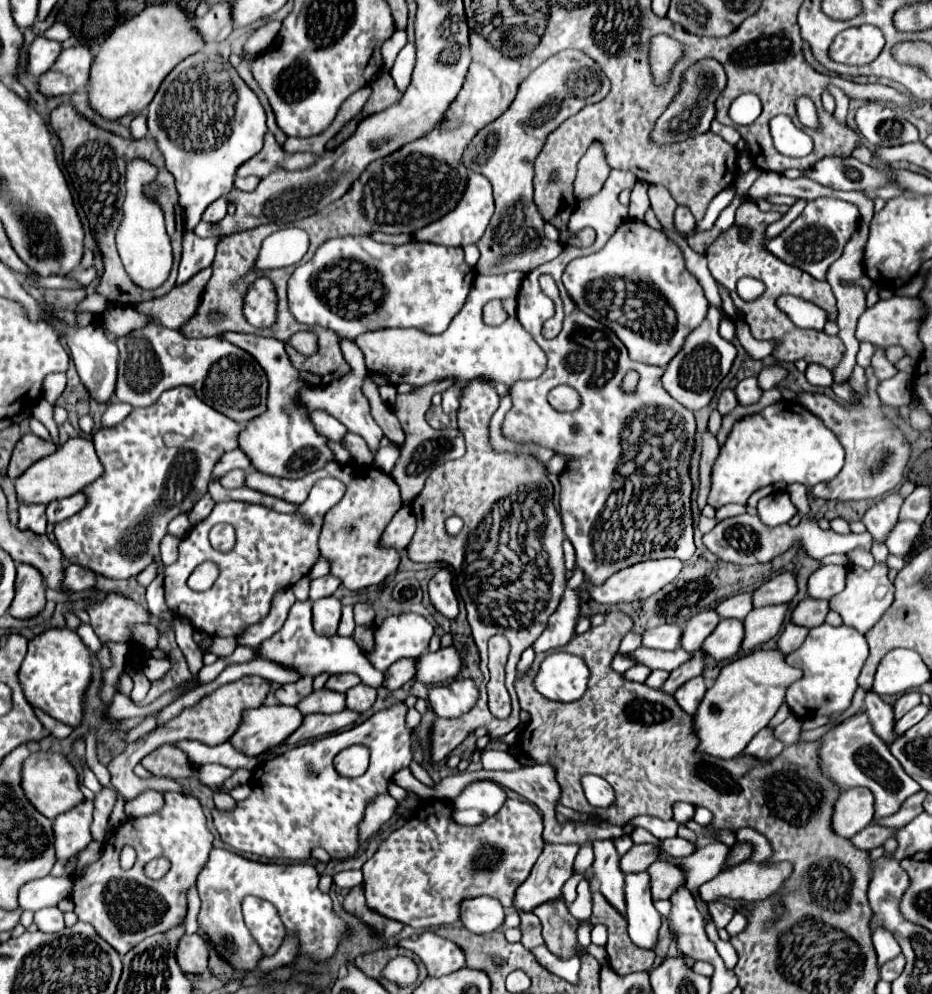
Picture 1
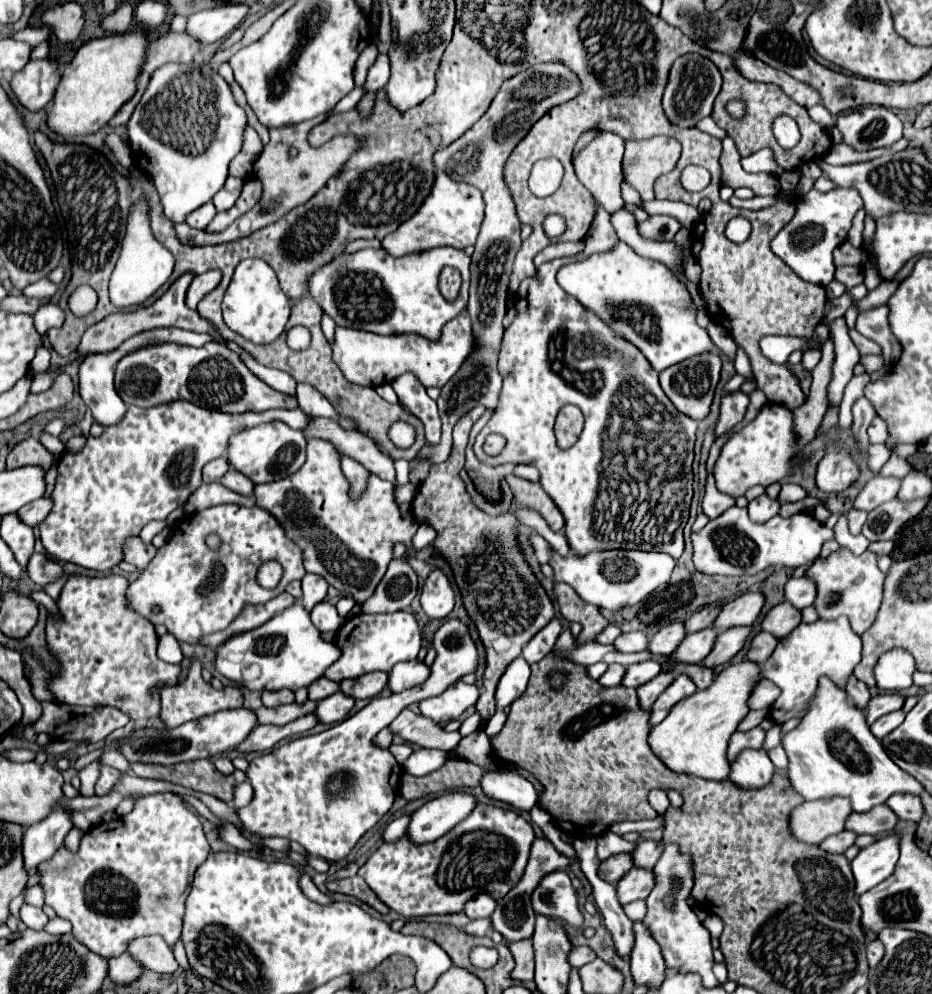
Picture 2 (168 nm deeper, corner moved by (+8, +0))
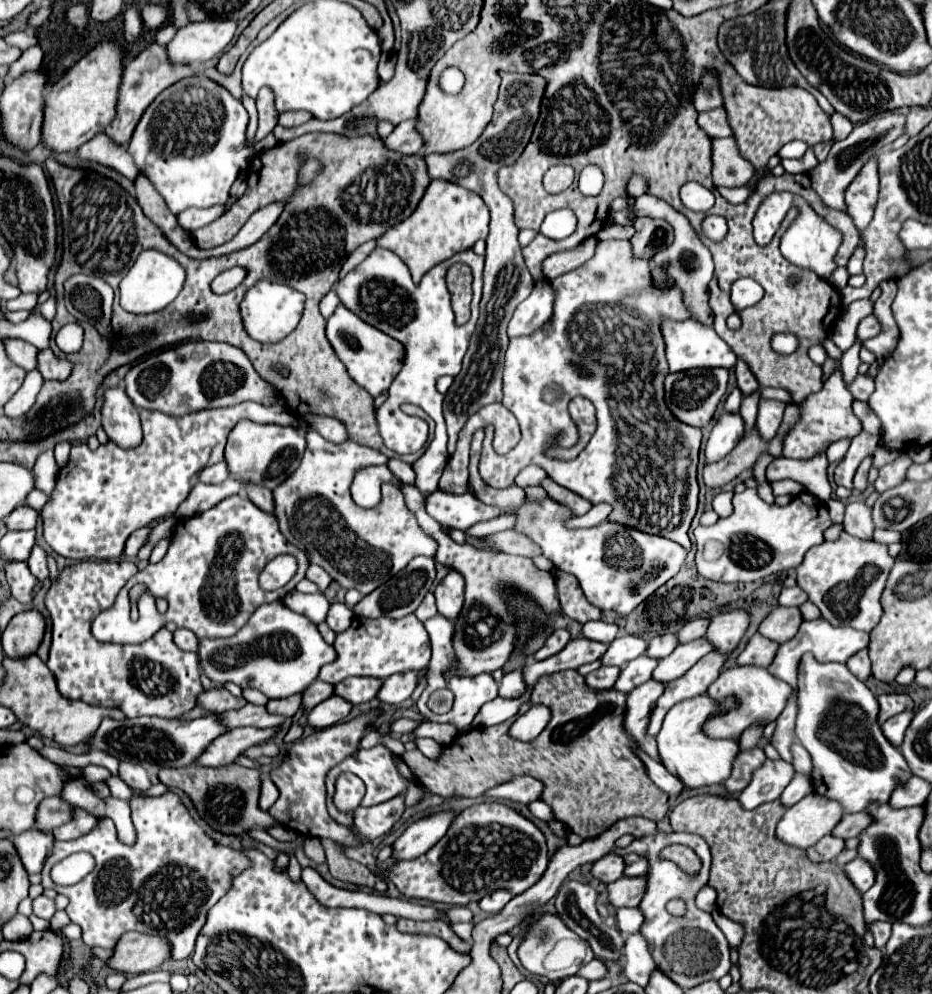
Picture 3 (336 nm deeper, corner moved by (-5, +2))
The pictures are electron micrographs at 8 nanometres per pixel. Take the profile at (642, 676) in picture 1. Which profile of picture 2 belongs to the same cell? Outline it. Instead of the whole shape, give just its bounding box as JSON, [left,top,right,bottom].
[598,663,626,687]

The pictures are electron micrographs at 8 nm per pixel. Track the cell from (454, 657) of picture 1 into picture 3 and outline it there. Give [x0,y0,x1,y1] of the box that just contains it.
[377,671,417,705]

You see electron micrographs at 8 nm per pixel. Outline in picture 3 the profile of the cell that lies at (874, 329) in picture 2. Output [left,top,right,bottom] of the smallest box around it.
[857,315,881,341]

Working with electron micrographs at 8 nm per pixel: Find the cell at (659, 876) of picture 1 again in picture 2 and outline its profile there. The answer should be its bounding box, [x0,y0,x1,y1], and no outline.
[616,867,654,905]

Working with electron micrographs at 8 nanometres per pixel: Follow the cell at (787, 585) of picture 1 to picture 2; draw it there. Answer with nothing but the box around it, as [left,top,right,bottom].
[712,593,764,631]

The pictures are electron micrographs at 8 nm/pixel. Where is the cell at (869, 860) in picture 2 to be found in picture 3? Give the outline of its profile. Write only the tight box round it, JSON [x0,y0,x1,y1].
[845,857,875,893]

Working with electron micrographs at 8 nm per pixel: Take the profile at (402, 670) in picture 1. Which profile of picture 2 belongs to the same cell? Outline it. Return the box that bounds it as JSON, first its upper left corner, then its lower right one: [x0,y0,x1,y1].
[340,671,388,699]

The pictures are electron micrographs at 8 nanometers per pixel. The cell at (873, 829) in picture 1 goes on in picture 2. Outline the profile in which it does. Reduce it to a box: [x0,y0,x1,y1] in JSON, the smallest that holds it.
[818,831,856,853]

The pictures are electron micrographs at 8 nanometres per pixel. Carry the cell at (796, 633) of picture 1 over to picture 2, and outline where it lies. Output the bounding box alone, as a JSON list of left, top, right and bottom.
[746,633,778,665]

